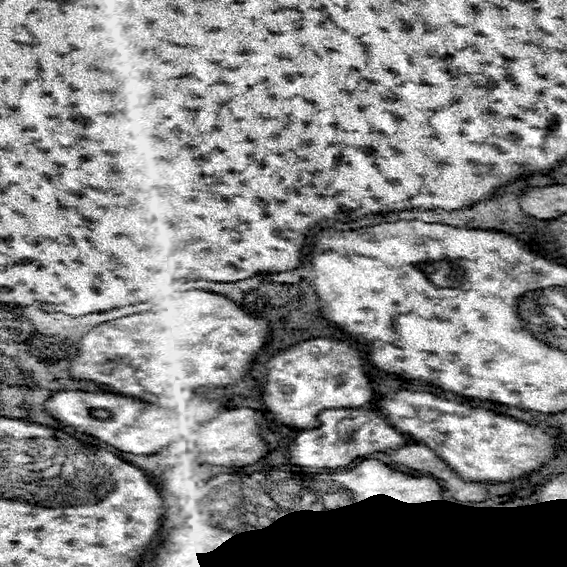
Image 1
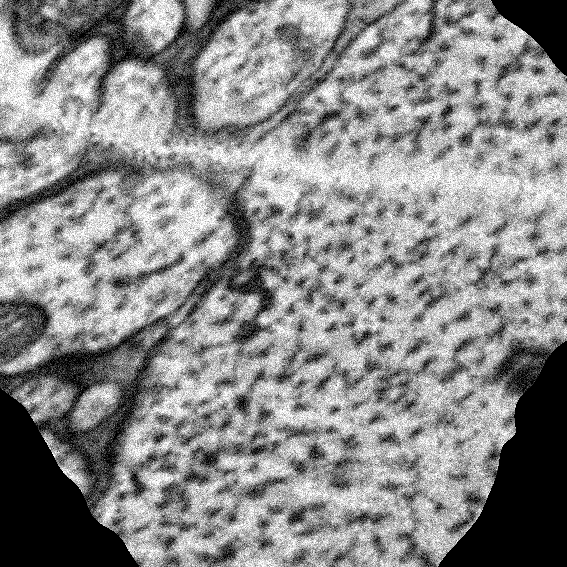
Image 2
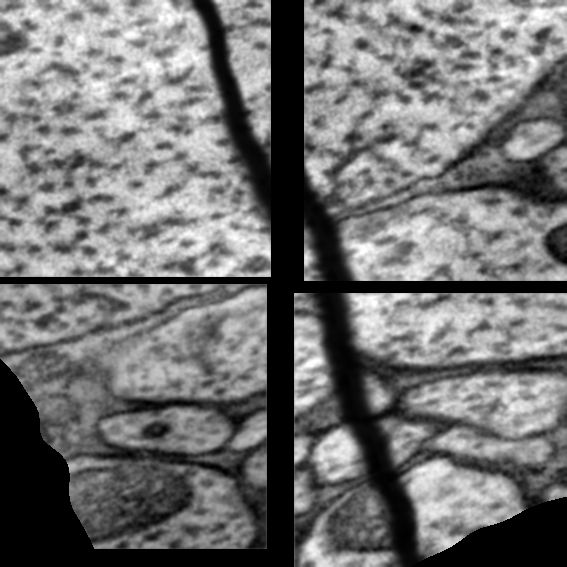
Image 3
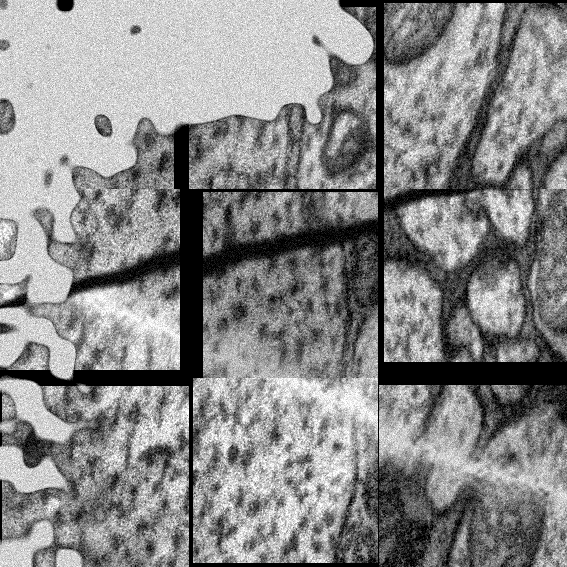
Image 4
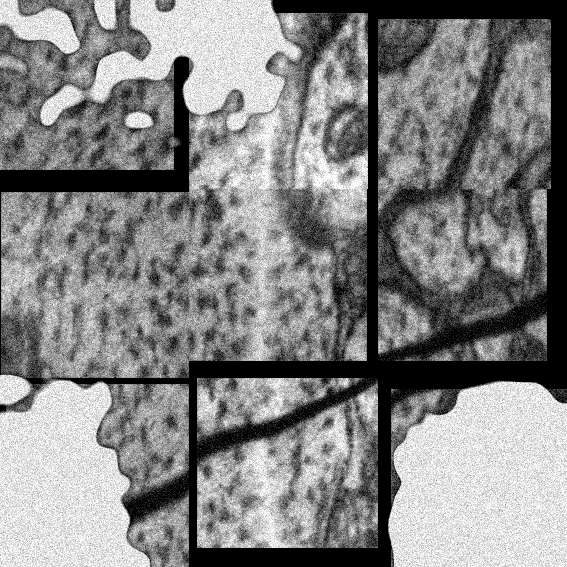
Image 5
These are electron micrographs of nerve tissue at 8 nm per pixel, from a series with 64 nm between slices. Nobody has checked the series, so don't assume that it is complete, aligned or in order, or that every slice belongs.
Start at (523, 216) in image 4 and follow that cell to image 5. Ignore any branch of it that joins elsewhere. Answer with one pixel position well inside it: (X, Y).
(495, 224)

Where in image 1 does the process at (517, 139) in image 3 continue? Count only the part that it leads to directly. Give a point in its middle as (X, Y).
(546, 203)

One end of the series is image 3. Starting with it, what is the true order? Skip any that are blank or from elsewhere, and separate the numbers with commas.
3, 2, 1, 5, 4

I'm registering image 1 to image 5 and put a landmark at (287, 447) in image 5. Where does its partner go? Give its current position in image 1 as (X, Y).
(66, 254)

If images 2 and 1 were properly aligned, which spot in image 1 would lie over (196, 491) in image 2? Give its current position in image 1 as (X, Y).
(520, 71)

